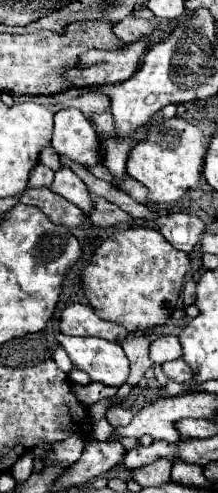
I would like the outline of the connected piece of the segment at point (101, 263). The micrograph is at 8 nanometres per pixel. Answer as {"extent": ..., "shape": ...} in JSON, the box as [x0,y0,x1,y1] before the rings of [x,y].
{"extent":[82,227,190,333],"shape":[[[130,227],[110,235],[96,249],[90,265],[82,271],[84,291],[88,303],[100,317],[136,333],[146,327],[168,323],[184,285],[184,273],[190,268],[189,255],[176,251],[158,231]]]}

